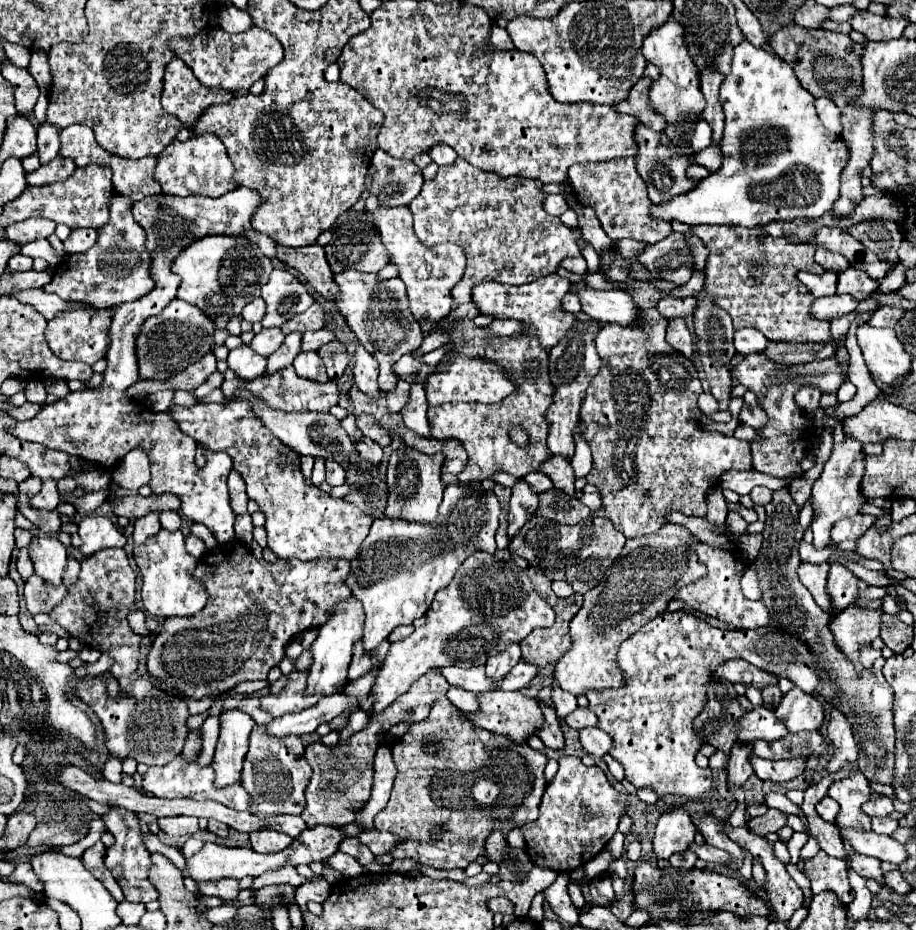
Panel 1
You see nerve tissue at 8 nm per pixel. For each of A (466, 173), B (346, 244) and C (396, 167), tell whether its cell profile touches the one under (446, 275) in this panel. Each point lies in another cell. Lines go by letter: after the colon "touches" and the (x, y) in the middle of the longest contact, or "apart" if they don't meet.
A: touches (439, 243)
B: touches (375, 230)
C: touches (393, 206)

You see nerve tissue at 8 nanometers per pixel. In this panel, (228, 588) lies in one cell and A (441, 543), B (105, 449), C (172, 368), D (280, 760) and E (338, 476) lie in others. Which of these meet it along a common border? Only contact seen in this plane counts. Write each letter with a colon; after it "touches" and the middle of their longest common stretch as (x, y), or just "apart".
A: touches (344, 581)
B: touches (227, 543)
C: apart
D: apart
E: apart

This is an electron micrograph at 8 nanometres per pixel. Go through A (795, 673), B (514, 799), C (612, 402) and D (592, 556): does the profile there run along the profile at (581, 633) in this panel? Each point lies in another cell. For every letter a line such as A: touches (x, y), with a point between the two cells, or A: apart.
A: touches (616, 654)
B: apart
C: touches (647, 534)
D: touches (607, 568)

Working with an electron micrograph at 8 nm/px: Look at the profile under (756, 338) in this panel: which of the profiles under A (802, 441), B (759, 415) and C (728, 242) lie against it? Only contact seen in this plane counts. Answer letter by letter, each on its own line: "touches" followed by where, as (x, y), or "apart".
A: touches (752, 353)
B: apart
C: touches (757, 330)

